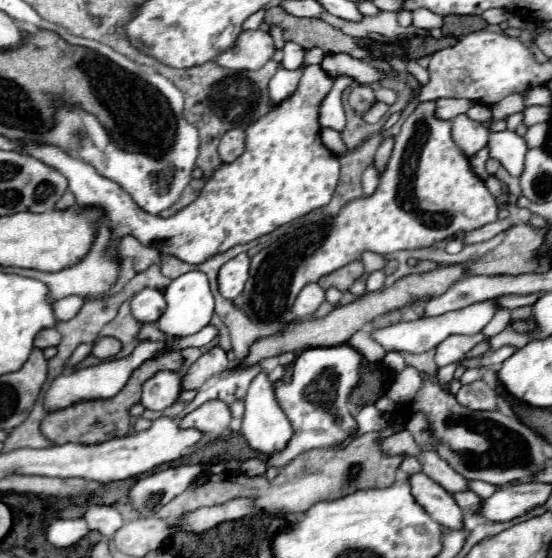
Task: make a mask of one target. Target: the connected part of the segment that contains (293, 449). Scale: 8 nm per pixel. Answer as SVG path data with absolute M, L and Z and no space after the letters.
M350 344L320 346L304 350L299 355L293 365L290 382L282 382L283 368L280 365L268 373L270 380L274 380L276 398L294 428L294 436L288 442L288 448L272 454L268 466L282 468L302 452L338 446L344 440L354 438L358 432L358 422L352 416L348 398L356 390L356 384L360 384L364 356Z

